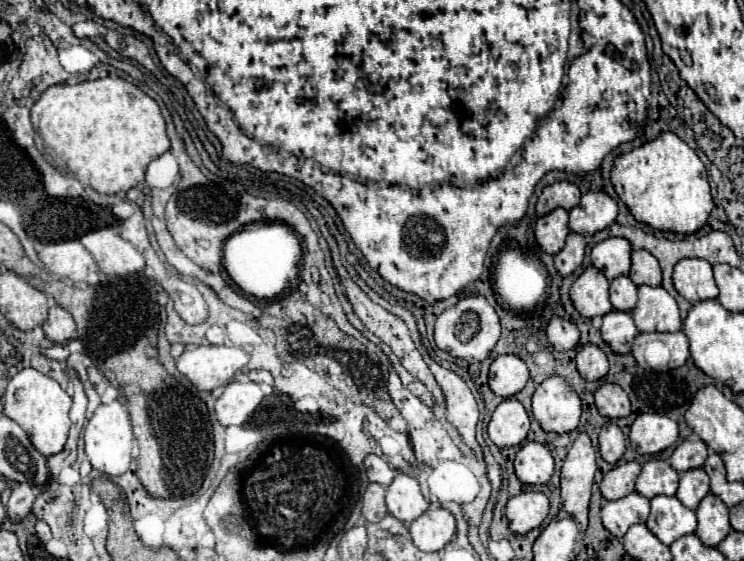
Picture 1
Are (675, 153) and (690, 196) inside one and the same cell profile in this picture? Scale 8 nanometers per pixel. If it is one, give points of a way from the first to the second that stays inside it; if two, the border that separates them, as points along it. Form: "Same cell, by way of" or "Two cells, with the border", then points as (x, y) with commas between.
Same cell, by way of (689, 196)

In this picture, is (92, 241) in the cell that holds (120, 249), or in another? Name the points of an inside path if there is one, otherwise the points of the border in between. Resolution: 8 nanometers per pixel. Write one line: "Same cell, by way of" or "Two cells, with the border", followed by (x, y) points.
Same cell, by way of (108, 241)

